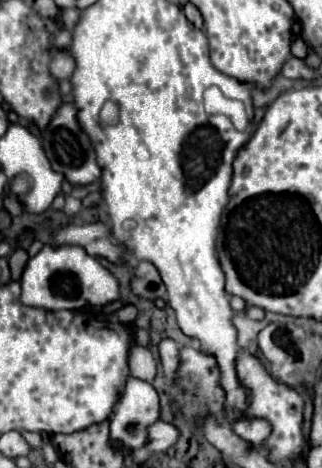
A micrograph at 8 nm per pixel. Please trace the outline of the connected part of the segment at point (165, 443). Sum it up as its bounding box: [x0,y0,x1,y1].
[145,422,179,452]

